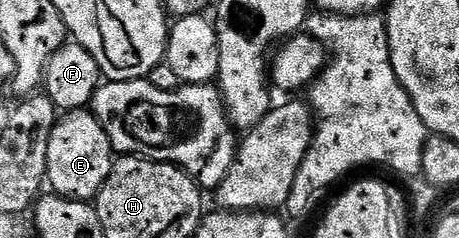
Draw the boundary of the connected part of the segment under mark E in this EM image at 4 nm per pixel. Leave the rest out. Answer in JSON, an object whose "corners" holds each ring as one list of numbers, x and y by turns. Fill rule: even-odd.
{"corners":[[87,108,64,113,49,136,46,185,61,198,90,203,105,184,112,161,111,141,94,113]]}

